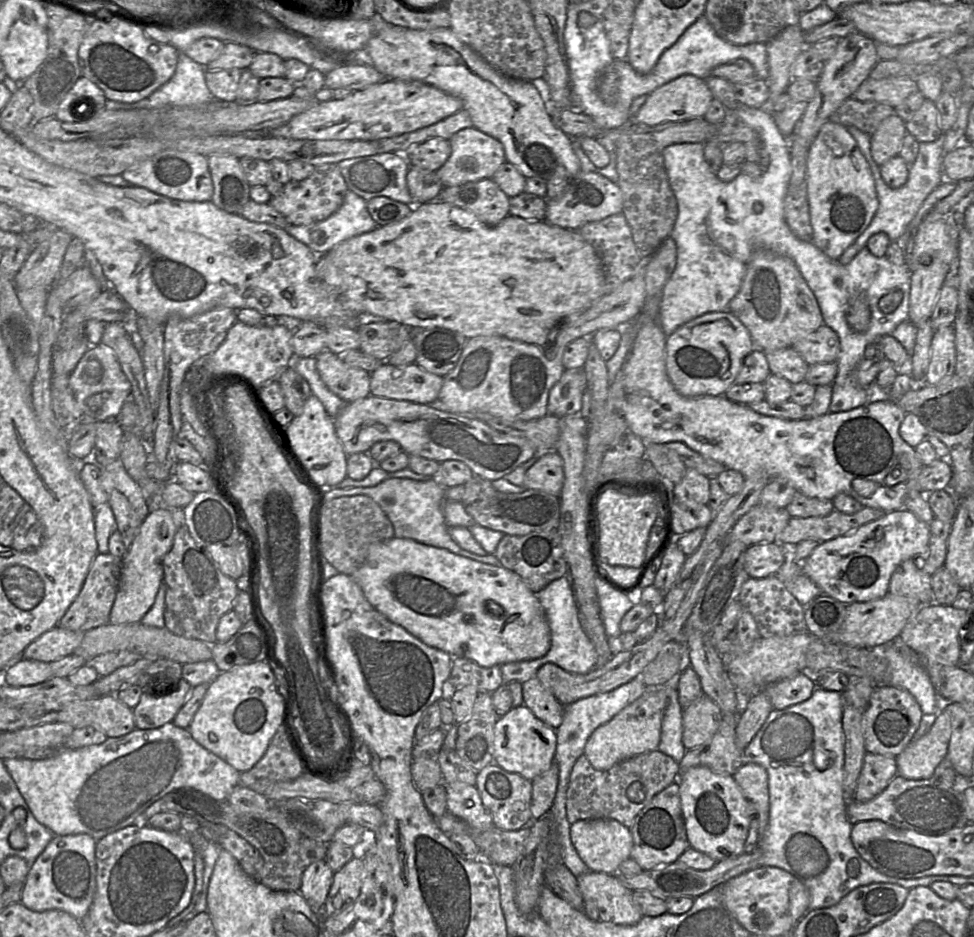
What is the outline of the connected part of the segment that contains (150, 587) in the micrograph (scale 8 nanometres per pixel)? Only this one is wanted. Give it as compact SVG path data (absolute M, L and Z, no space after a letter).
M151 508L130 548L122 557L118 590L109 616L110 623L138 623L151 608L163 582L162 560L172 547L176 530L168 509Z

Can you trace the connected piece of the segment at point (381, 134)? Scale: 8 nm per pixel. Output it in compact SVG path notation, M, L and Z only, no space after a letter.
M384 79L364 89L351 91L343 99L332 98L328 101L314 103L309 109L295 115L285 124L270 130L269 135L309 140L381 140L430 126L461 109L463 109L461 99L447 94L434 86L420 81Z

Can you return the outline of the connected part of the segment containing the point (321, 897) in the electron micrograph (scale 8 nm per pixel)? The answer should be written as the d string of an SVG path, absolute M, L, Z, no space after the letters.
M318 860L304 869L299 892L314 910L322 910L334 878L326 860Z

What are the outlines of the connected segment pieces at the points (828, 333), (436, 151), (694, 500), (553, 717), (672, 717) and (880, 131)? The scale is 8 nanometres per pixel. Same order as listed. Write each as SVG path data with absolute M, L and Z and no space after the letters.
M823 324L814 332L797 340L793 346L810 365L835 363L840 353L840 339L828 325Z
M439 137L428 139L403 153L410 166L429 171L437 171L444 165L450 154L450 141Z
M687 468L683 479L673 486L673 493L679 503L688 506L708 504L710 499L710 478L695 469Z
M535 676L522 684L524 705L553 729L557 729L564 717L565 706Z
M676 688L671 691L669 703L663 715L658 750L671 756L679 763L687 752L683 744L682 709L678 701Z
M895 113L878 125L871 135L871 154L878 166L899 155L906 133L905 122Z

